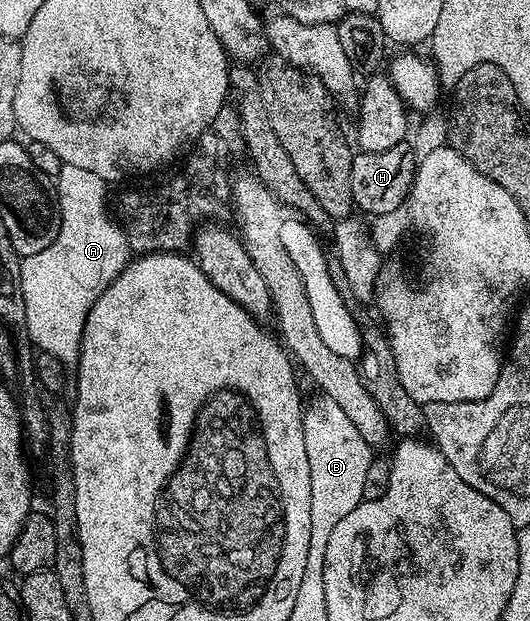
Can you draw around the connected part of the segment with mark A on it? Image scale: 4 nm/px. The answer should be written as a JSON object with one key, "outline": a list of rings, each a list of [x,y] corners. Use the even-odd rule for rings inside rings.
{"outline":[[[67,163],[55,178],[55,182],[57,200],[61,206],[59,233],[55,241],[47,245],[47,249],[24,256],[21,261],[21,288],[25,306],[23,331],[29,334],[28,342],[38,352],[46,351],[53,354],[55,358],[61,359],[63,364],[73,365],[81,356],[81,334],[85,328],[87,313],[91,313],[103,289],[107,289],[107,285],[111,285],[111,281],[115,281],[115,277],[119,277],[121,270],[129,264],[131,252],[125,228],[121,226],[111,210],[111,199],[110,203],[108,199],[110,188],[104,179],[91,173],[91,169],[79,169],[77,163]]]}

